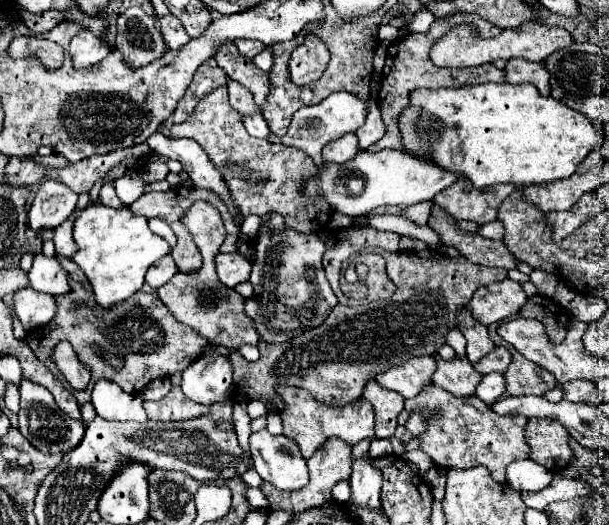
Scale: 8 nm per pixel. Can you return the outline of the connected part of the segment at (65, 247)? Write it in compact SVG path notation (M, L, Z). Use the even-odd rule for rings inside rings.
M74 210L70 214L70 218L66 218L58 228L54 228L52 242L56 246L56 254L62 254L64 258L72 258L74 250L78 250L76 242L72 240L72 224L74 224L76 216L78 216L78 210Z

